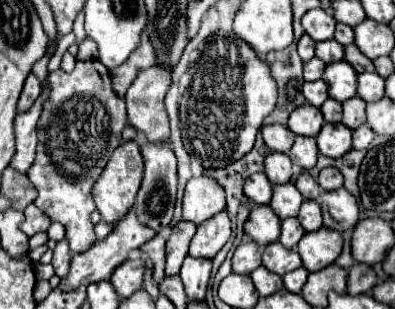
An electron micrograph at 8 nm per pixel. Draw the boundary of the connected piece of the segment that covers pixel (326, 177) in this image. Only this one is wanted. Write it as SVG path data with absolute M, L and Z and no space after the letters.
M326 167L320 171L320 177L318 177L318 183L322 189L330 191L330 189L340 189L344 179L342 179L342 173L336 169L336 167Z

